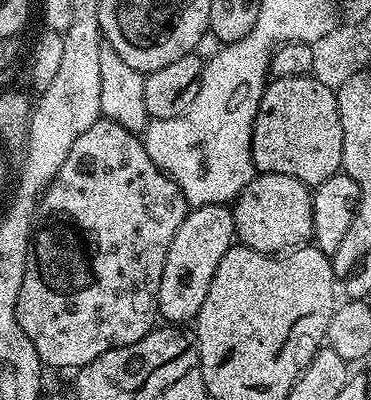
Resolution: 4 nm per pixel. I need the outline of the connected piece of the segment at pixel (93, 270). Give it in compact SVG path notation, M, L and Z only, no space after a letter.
M99 117L98 121L92 124L92 128L76 136L76 144L72 144L72 152L68 152L68 160L60 164L60 172L52 179L46 193L39 201L34 220L34 235L30 237L30 255L26 261L24 284L20 288L20 296L16 304L16 320L20 328L24 328L24 336L32 340L32 348L36 348L43 367L55 366L58 370L73 371L96 360L96 356L104 356L104 352L112 348L136 344L136 340L148 336L151 330L155 329L160 318L158 289L160 276L164 272L164 256L168 252L168 244L172 244L172 236L176 236L176 228L180 228L187 213L188 203L182 194L182 189L154 163L152 156L148 156L141 137L135 131L116 124L111 118Z

